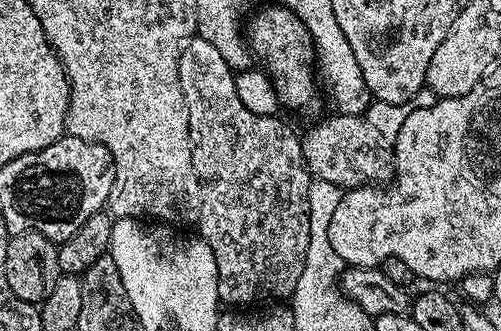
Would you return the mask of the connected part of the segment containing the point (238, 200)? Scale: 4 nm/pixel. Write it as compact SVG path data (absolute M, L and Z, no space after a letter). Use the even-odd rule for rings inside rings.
M195 36L180 49L179 79L181 80L181 92L185 96L185 104L189 112L193 168L197 172L201 187L199 199L203 201L197 223L197 229L199 229L197 234L209 244L209 248L213 248L213 260L217 260L220 303L227 305L228 302L231 305L228 307L231 308L247 308L252 304L271 304L276 300L290 299L291 294L297 288L297 280L301 280L303 261L310 244L309 190L312 176L305 165L302 141L297 137L297 134L295 138L294 132L279 119L279 116L257 115L249 112L249 108L245 108L245 104L241 104L241 96L237 96L233 68L227 63L225 56L221 56L221 52L217 52L217 48L213 48L213 44L209 44L209 40Z

